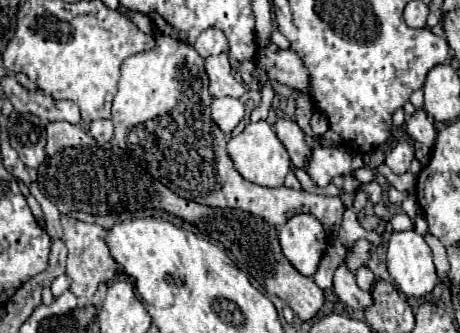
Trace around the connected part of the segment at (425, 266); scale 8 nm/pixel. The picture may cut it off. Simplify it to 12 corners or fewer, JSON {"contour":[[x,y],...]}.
{"contour":[[416,230],[392,232],[388,274],[406,296],[440,282]]}

